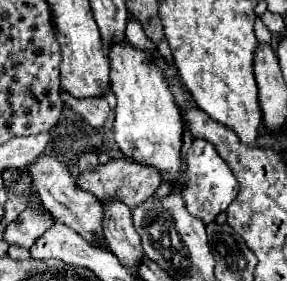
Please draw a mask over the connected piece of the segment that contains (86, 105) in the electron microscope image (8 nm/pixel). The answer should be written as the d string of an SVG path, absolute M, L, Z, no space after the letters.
M62 93L62 101L68 107L72 107L76 113L80 113L92 127L104 127L104 123L108 121L110 107L108 107L104 97L98 97L98 99L74 99L74 97Z

